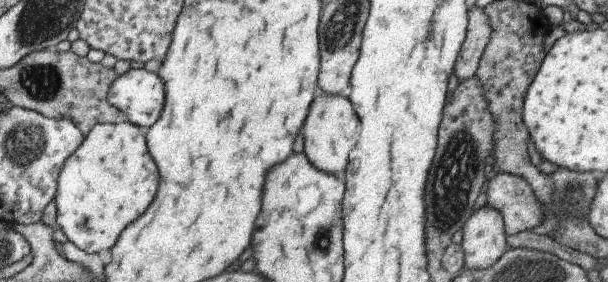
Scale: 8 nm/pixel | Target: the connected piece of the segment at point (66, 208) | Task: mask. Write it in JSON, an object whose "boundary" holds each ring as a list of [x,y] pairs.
{"boundary":[[[131,121],[111,124],[99,123],[86,136],[80,150],[64,164],[59,178],[55,203],[57,206],[57,227],[66,238],[86,253],[95,254],[111,250],[120,239],[120,234],[139,216],[147,212],[159,190],[159,168],[149,154],[147,134]]]}

